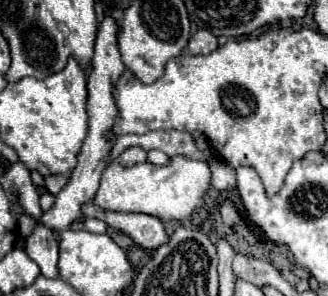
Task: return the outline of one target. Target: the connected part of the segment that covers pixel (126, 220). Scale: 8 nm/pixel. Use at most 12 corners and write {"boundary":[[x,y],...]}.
{"boundary":[[94,203],[84,215],[126,233],[142,249],[168,243],[164,223],[152,215],[116,213]]}

